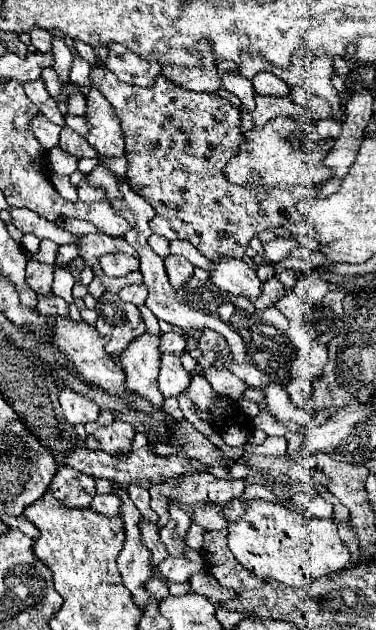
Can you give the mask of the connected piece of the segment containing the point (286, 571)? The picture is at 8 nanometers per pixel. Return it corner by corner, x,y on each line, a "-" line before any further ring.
264,499
248,500
244,516
238,518
236,522
228,524
228,546
230,546
232,554
236,556
236,560
244,568
254,572
256,576
274,578
286,586
292,586
292,588
304,588
306,584
310,584
312,580
316,580
320,576
342,572
344,568
348,568
348,562
350,562
350,550
340,540
336,524
332,520
304,516
300,512
292,512
290,508
286,508
282,504

